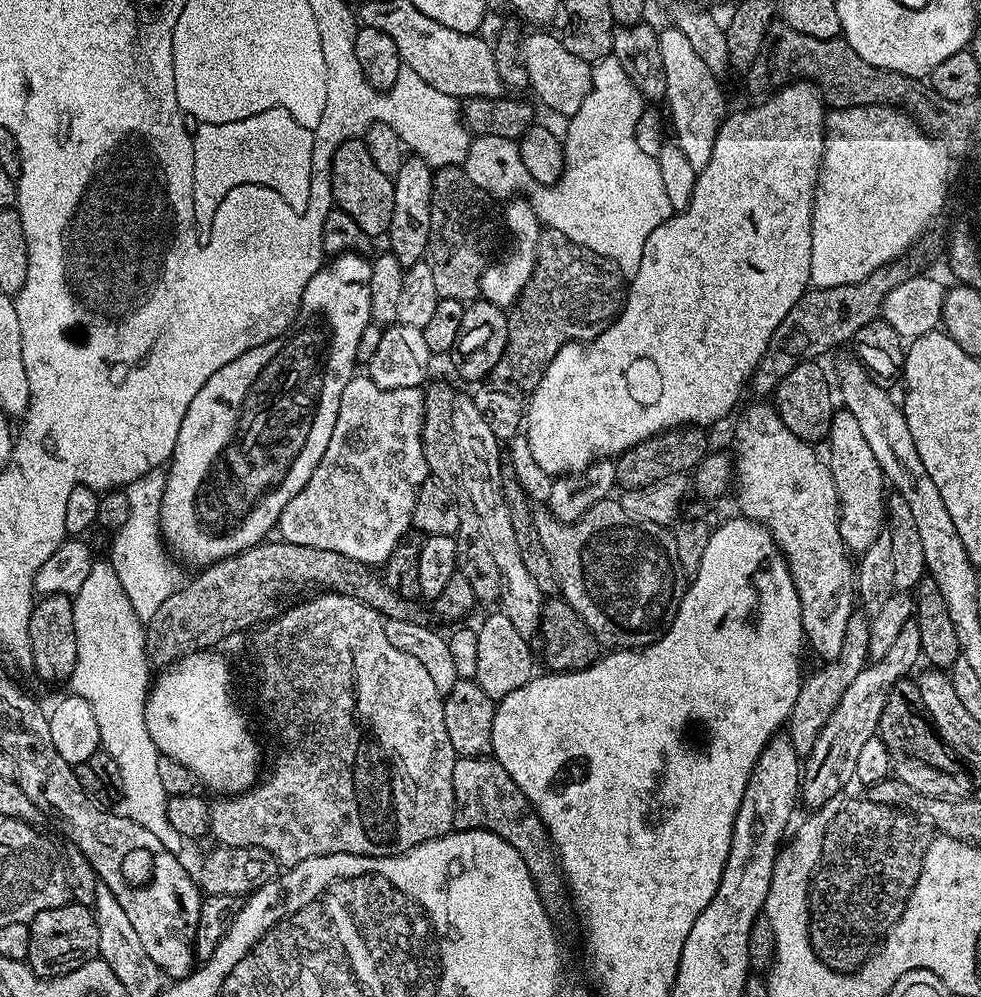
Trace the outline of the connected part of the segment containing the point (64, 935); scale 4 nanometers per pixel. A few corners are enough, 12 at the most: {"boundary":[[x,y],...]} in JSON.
{"boundary":[[75,902],[30,921],[35,976],[70,974],[99,957],[92,908]]}

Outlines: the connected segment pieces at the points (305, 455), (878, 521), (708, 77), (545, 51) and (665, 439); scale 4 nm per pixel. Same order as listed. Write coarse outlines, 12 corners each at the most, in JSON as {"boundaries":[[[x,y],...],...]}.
{"boundaries":[[[367,255],[226,362],[160,499],[179,561],[261,543],[326,454],[370,314]],[[832,413],[826,463],[841,537],[861,554],[886,528],[886,481],[854,414]],[[674,26],[657,35],[670,132],[699,174],[725,115],[717,73]],[[559,35],[522,40],[528,88],[570,118],[590,94],[589,61]],[[681,426],[615,457],[621,489],[695,470],[710,451],[703,427]]]}

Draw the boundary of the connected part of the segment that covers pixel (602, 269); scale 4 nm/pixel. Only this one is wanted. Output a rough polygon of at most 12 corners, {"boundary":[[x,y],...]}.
{"boundary":[[544,228],[491,379],[530,394],[624,307],[614,262]]}

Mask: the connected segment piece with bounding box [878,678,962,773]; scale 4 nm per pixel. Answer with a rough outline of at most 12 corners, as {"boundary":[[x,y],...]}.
{"boundary":[[911,679],[882,706],[878,735],[893,754],[961,771]]}

